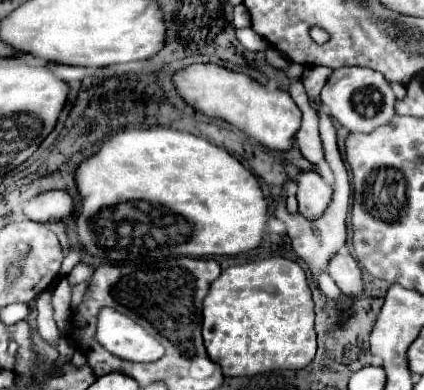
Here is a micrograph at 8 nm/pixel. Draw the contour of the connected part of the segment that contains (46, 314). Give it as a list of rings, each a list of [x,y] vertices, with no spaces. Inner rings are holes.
[[[50,291],[40,293],[40,297],[36,297],[36,309],[38,309],[38,331],[44,339],[48,339],[50,343],[56,343],[60,333],[56,329],[56,323],[52,319],[52,305],[50,305]]]

